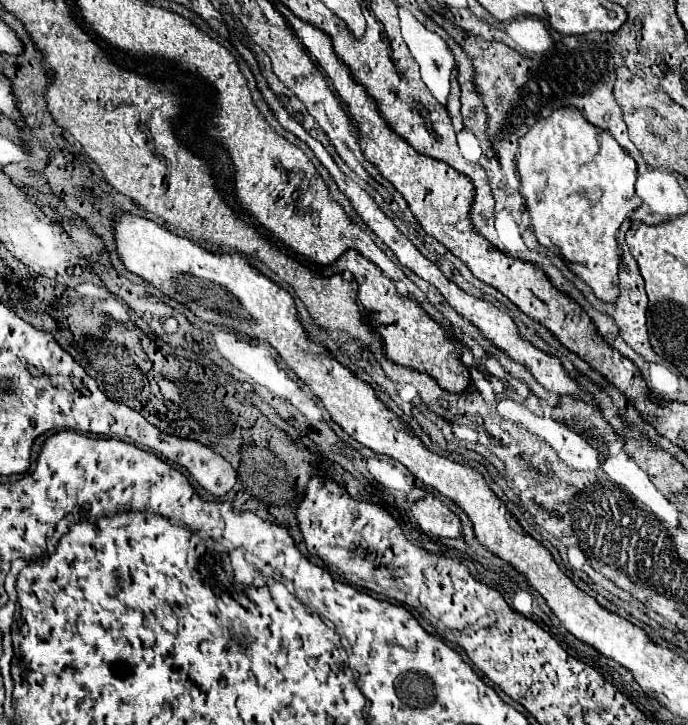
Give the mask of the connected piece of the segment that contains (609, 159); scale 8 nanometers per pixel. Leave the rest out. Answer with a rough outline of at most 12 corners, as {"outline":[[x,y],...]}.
{"outline":[[575,107],[519,141],[531,227],[603,301],[637,163]]}

